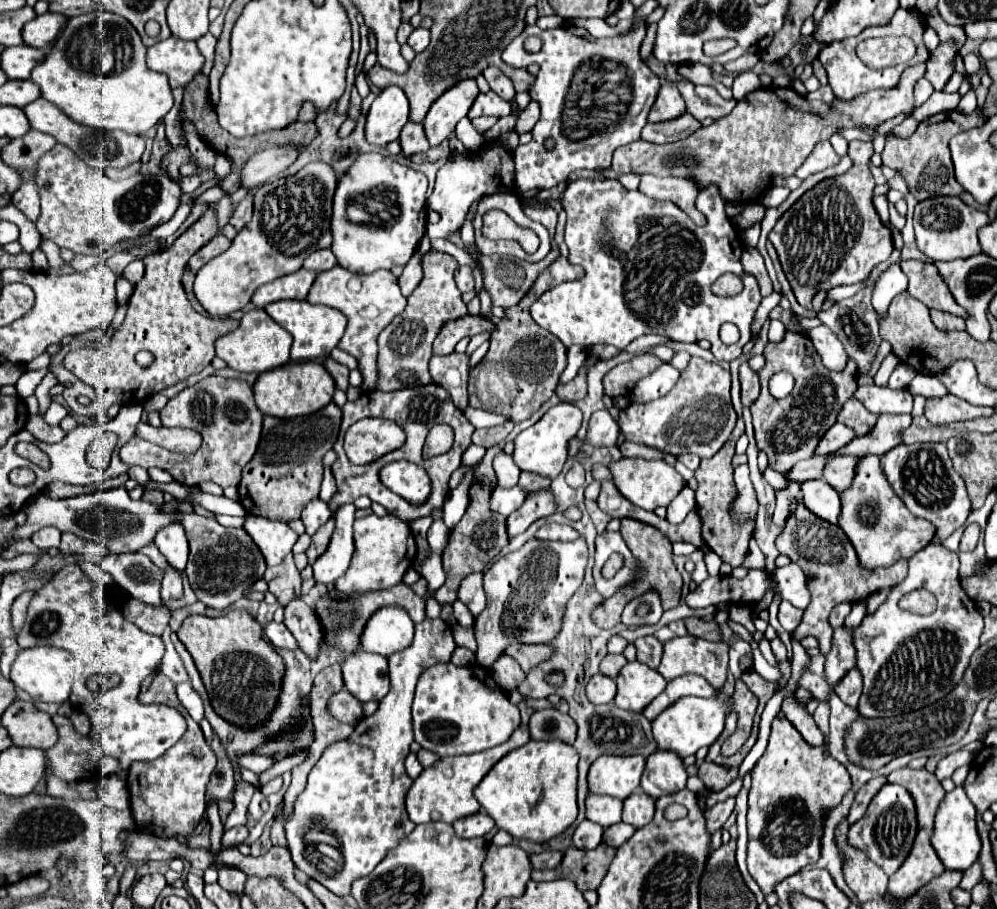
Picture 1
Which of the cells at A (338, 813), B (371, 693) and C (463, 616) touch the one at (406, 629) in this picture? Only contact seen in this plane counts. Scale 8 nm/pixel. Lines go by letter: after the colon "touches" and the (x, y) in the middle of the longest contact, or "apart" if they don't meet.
A: touches (406, 646)
B: touches (374, 652)
C: apart

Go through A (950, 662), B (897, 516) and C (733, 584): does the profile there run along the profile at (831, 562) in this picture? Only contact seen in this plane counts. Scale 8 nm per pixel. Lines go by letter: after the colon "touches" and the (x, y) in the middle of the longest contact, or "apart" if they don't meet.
A: touches (906, 574)
B: touches (857, 555)
C: touches (806, 582)

